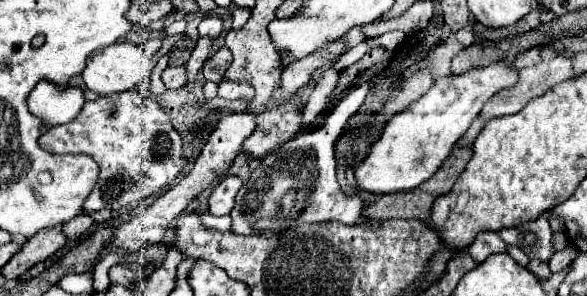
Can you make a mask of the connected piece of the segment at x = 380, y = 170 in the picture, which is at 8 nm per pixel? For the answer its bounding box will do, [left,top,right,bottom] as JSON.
[354,61,518,195]

